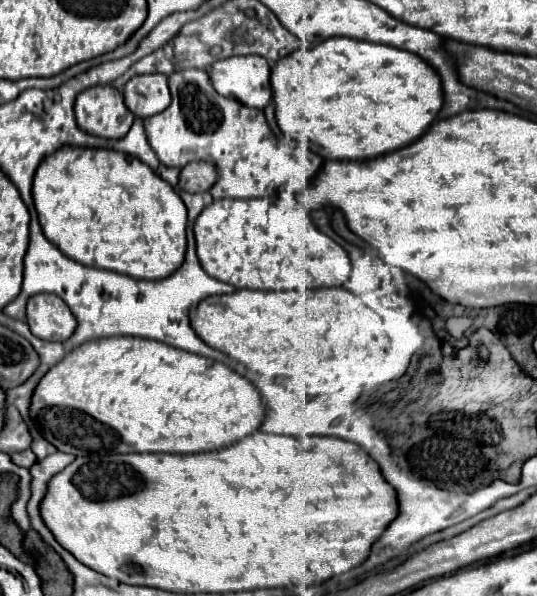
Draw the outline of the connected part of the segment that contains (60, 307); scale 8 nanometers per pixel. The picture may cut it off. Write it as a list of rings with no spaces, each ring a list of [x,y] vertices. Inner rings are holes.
[[[35,294],[29,298],[27,324],[37,338],[55,342],[67,340],[77,326],[67,304],[55,294]]]

